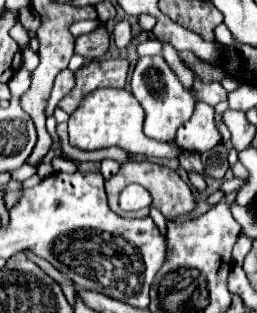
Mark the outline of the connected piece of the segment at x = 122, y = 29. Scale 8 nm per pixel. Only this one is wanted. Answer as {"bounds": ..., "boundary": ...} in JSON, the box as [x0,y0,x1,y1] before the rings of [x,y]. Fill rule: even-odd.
{"bounds":[114,25,132,49],"boundary":[[[120,25],[120,27],[114,31],[114,43],[116,43],[116,47],[118,47],[118,49],[124,49],[124,47],[130,43],[130,37],[132,37],[130,27],[128,27],[128,25]]]}

